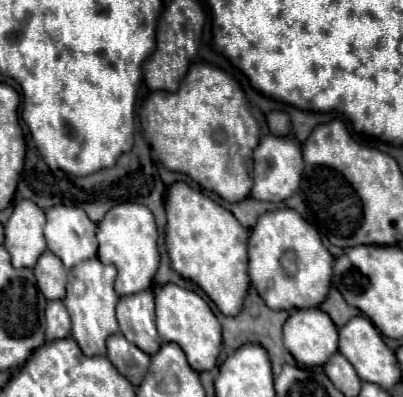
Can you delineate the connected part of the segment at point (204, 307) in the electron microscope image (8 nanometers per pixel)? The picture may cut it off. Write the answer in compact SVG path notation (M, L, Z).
M167 283L157 287L155 291L155 305L157 305L157 331L163 341L177 343L195 371L209 371L215 367L219 351L221 351L221 325L213 315L211 307L197 295L185 287L175 283Z

